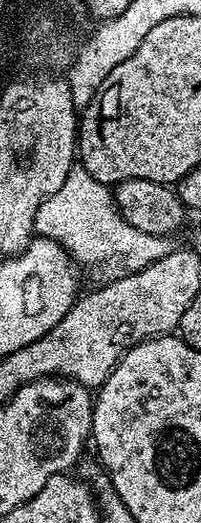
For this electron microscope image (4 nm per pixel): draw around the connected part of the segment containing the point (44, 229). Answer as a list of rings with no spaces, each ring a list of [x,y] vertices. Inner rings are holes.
[[[73,165],[70,173],[66,173],[66,181],[62,181],[62,189],[50,193],[50,197],[38,205],[34,231],[37,236],[60,243],[81,268],[104,267],[107,263],[120,267],[124,263],[120,268],[125,272],[141,271],[174,250],[169,236],[152,236],[134,229],[116,207],[113,188],[102,181],[94,181],[83,165]]]

